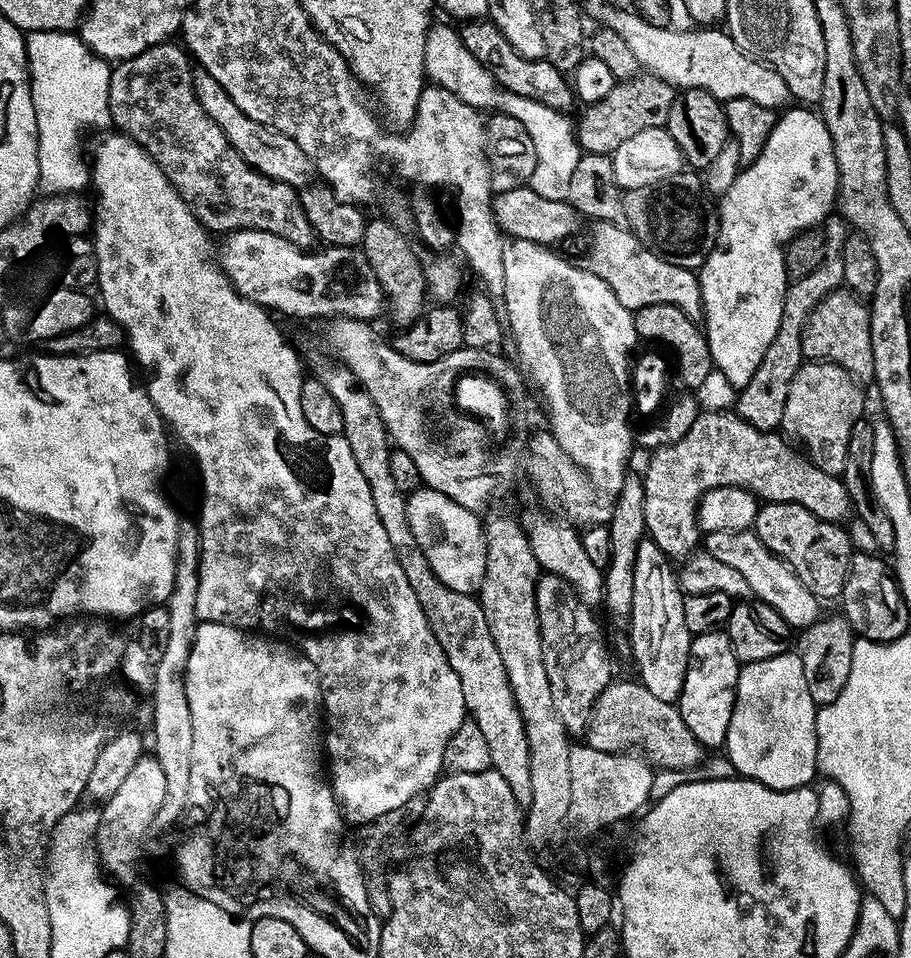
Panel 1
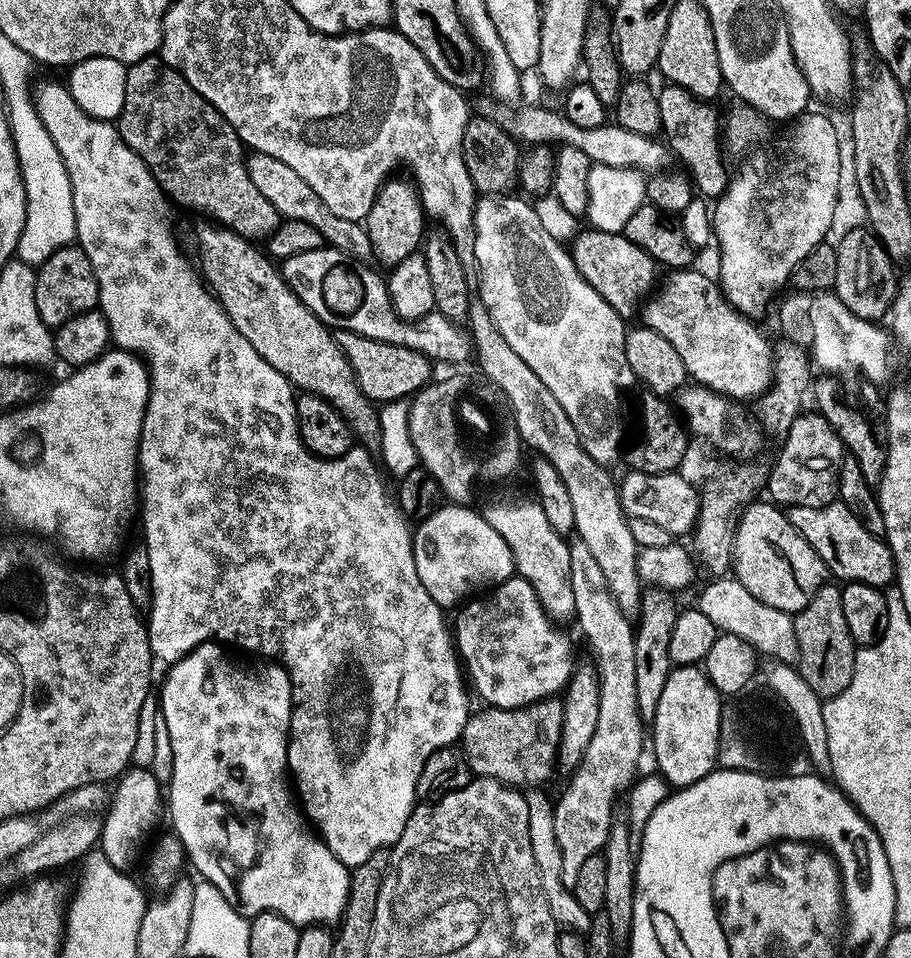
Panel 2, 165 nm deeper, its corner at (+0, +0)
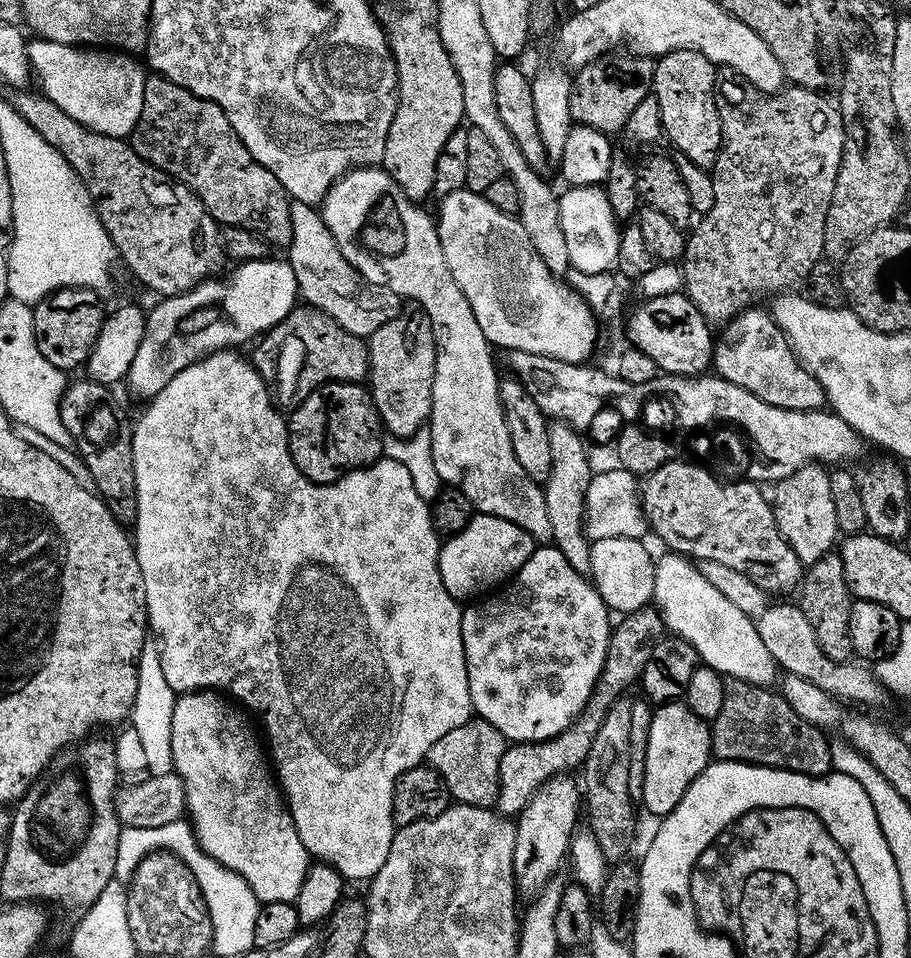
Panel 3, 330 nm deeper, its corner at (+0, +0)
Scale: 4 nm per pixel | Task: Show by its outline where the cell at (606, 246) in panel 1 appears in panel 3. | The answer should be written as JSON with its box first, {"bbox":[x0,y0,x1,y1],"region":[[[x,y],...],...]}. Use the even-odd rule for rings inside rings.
{"bbox":[714,308,826,412],"region":[[[750,308],[735,317],[730,327],[737,338],[733,344],[717,343],[714,348],[714,368],[724,379],[750,390],[762,402],[779,408],[789,408],[799,412],[816,410],[825,403],[826,397],[820,383],[804,369],[800,359],[792,351],[784,331],[776,325],[771,311]]]}

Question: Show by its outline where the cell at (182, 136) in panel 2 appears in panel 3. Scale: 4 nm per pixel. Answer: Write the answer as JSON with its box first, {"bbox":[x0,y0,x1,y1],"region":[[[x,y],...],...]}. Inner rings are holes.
{"bbox":[130,75,294,246],"region":[[[149,75],[142,95],[142,110],[137,124],[132,127],[130,143],[143,160],[185,184],[204,203],[217,225],[233,224],[236,228],[249,228],[259,239],[272,246],[290,244],[294,212],[288,209],[288,193],[278,178],[274,178],[274,174],[270,174],[270,170],[266,170],[266,166],[259,164],[246,150],[238,134],[234,134],[226,114],[214,102],[196,96],[165,76]]]}

